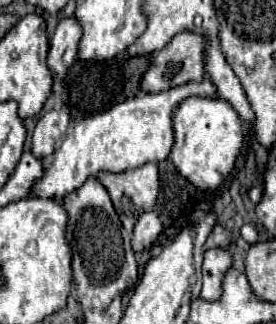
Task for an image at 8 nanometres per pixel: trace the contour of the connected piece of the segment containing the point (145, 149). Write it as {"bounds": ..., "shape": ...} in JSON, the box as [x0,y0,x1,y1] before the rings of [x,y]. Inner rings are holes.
{"bounds":[31,79,215,199],"shape":[[[203,79],[201,83],[185,83],[161,93],[139,93],[137,97],[127,99],[105,113],[81,119],[69,129],[69,133],[53,151],[53,161],[45,169],[43,177],[33,183],[31,195],[41,199],[63,199],[65,193],[79,189],[91,175],[97,175],[99,171],[123,173],[137,169],[147,161],[167,159],[173,145],[171,113],[185,97],[191,95],[211,97],[215,95],[215,87],[209,79]]]}

